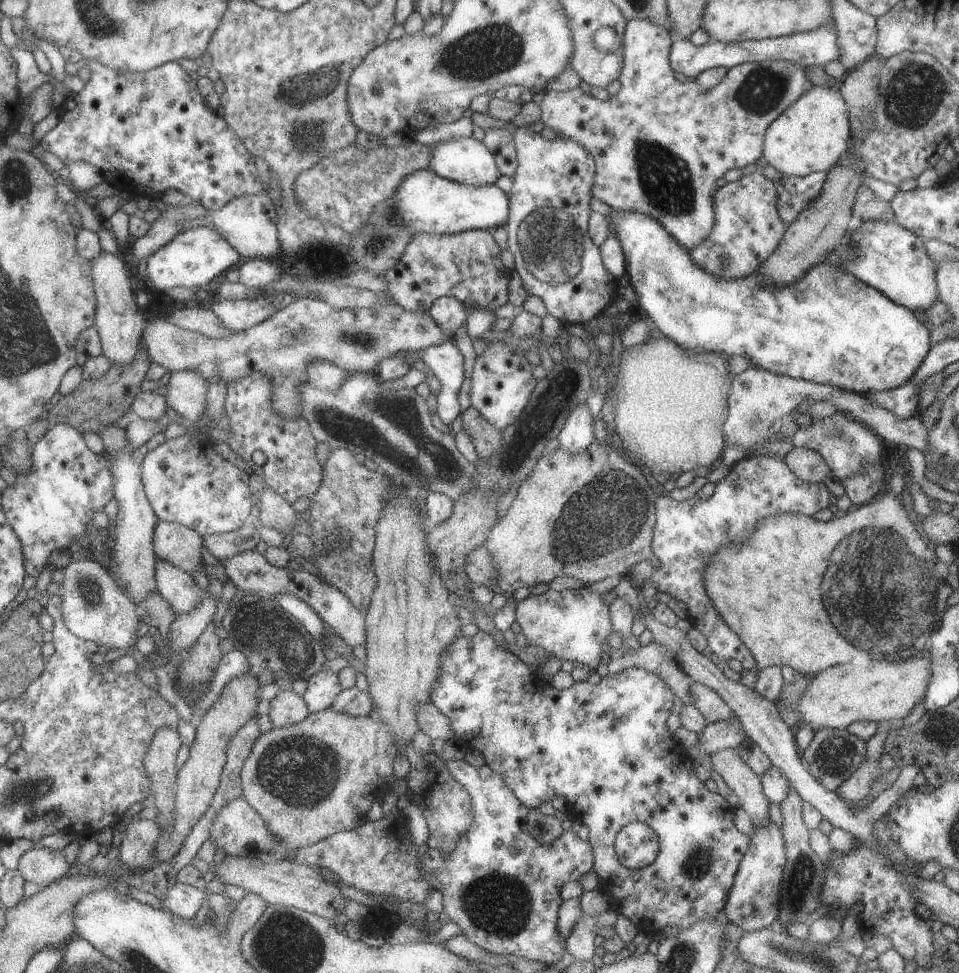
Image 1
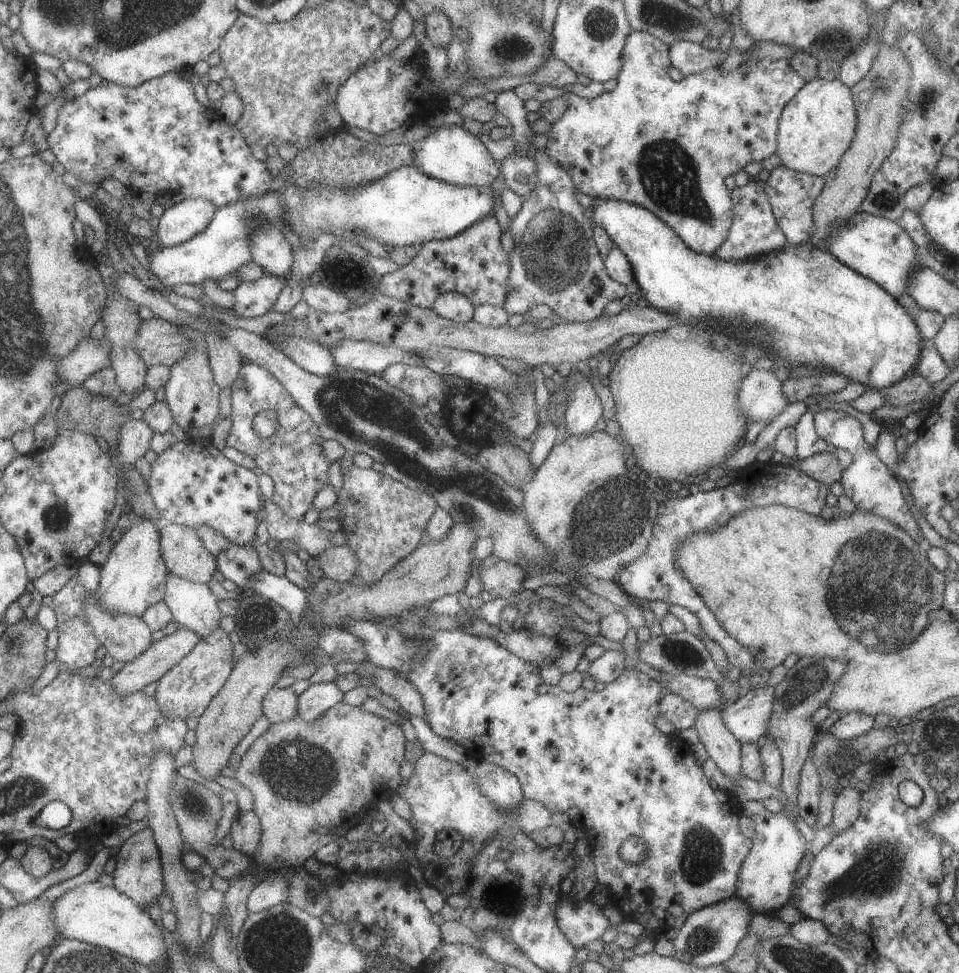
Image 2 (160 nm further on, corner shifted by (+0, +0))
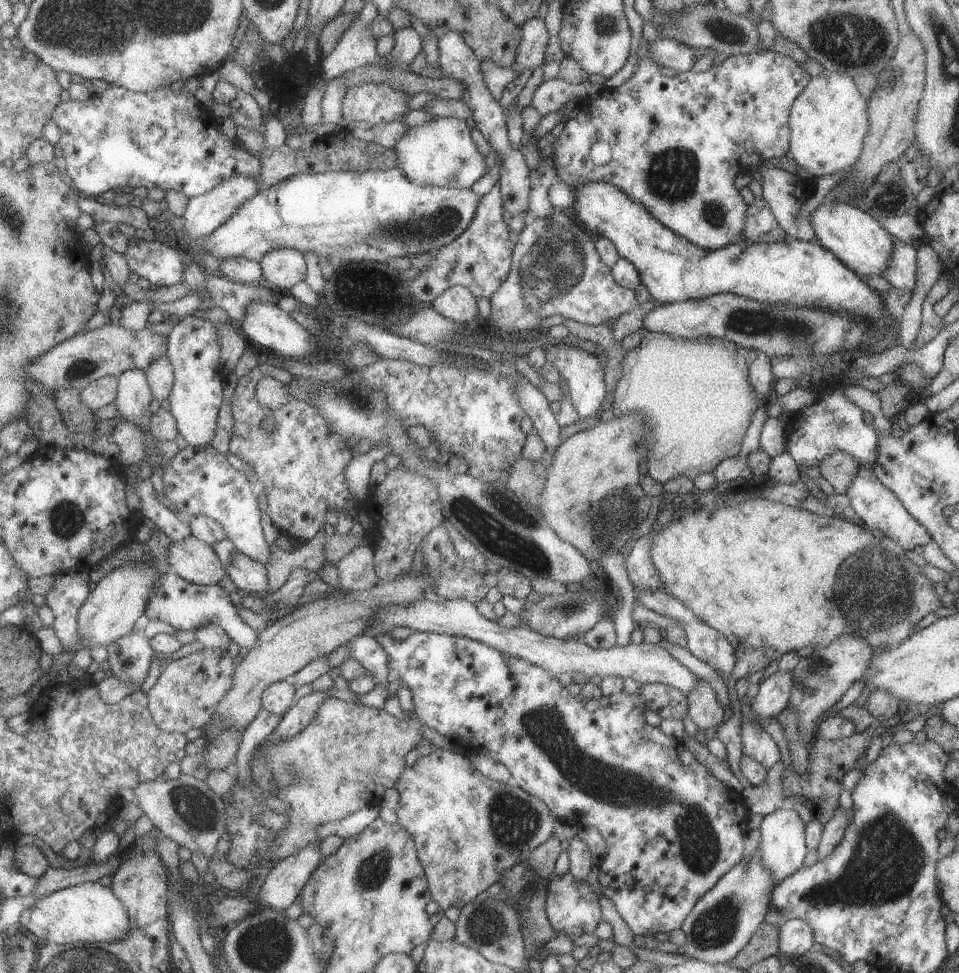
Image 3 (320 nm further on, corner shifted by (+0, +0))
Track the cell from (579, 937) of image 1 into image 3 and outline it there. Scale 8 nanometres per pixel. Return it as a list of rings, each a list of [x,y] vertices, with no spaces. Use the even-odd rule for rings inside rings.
[[[567,871],[563,875],[553,875],[549,879],[546,886],[544,911],[555,932],[564,932],[570,937],[579,934],[592,934],[595,926],[602,920],[597,897],[596,892],[587,881],[575,880],[575,877]]]

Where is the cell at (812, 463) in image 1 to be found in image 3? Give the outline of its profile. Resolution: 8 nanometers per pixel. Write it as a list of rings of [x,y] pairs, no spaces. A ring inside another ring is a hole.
[[[835,451],[819,464],[820,476],[825,479],[837,495],[845,495],[853,477],[858,473],[859,464],[847,453]]]

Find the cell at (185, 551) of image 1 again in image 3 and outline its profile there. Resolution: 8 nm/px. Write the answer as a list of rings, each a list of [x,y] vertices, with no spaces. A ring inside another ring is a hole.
[[[193,534],[170,544],[168,562],[175,574],[198,585],[216,585],[223,576],[216,551]]]

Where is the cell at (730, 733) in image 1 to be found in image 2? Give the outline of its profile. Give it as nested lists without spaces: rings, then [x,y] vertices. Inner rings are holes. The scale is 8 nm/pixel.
[[[767,685],[742,692],[721,711],[722,721],[740,743],[756,743],[767,730],[773,710],[774,687]]]

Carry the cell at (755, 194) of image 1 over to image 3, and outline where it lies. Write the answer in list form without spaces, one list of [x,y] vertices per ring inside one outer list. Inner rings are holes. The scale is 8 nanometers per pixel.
[[[759,198],[746,206],[746,217],[741,236],[760,243],[778,243],[784,240],[785,231],[779,226],[769,205]]]

